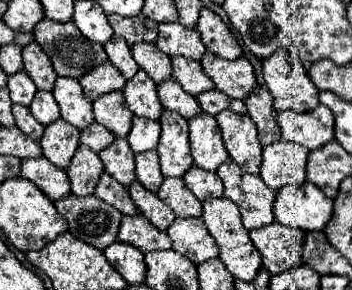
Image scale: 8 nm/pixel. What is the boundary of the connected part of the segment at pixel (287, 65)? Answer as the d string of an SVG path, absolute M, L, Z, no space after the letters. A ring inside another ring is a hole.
M278 49L264 61L264 81L274 97L276 111L314 111L320 105L318 87L288 51Z

